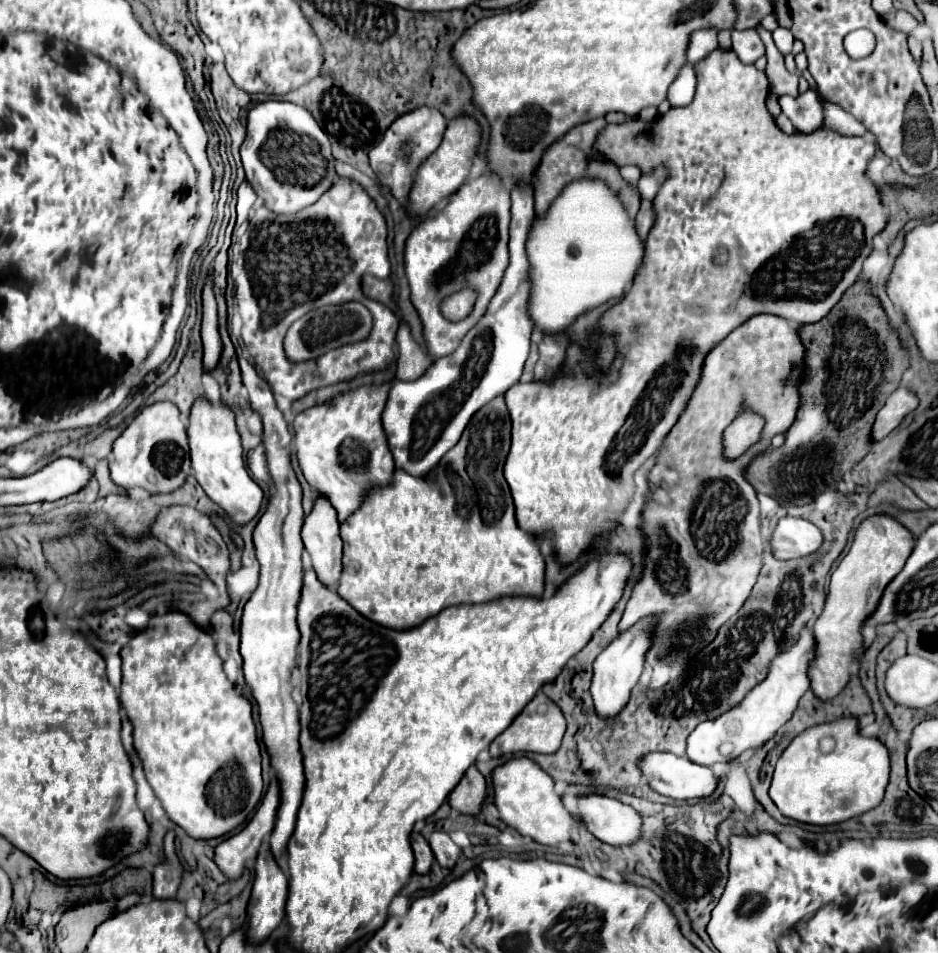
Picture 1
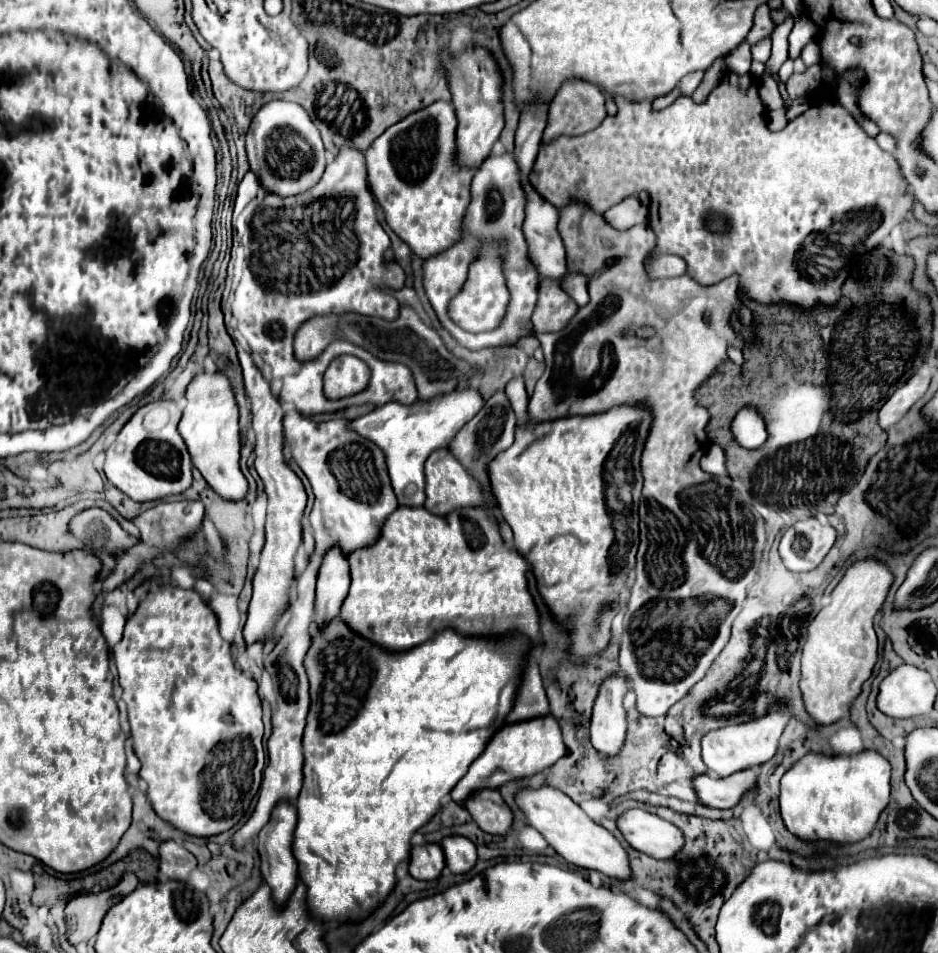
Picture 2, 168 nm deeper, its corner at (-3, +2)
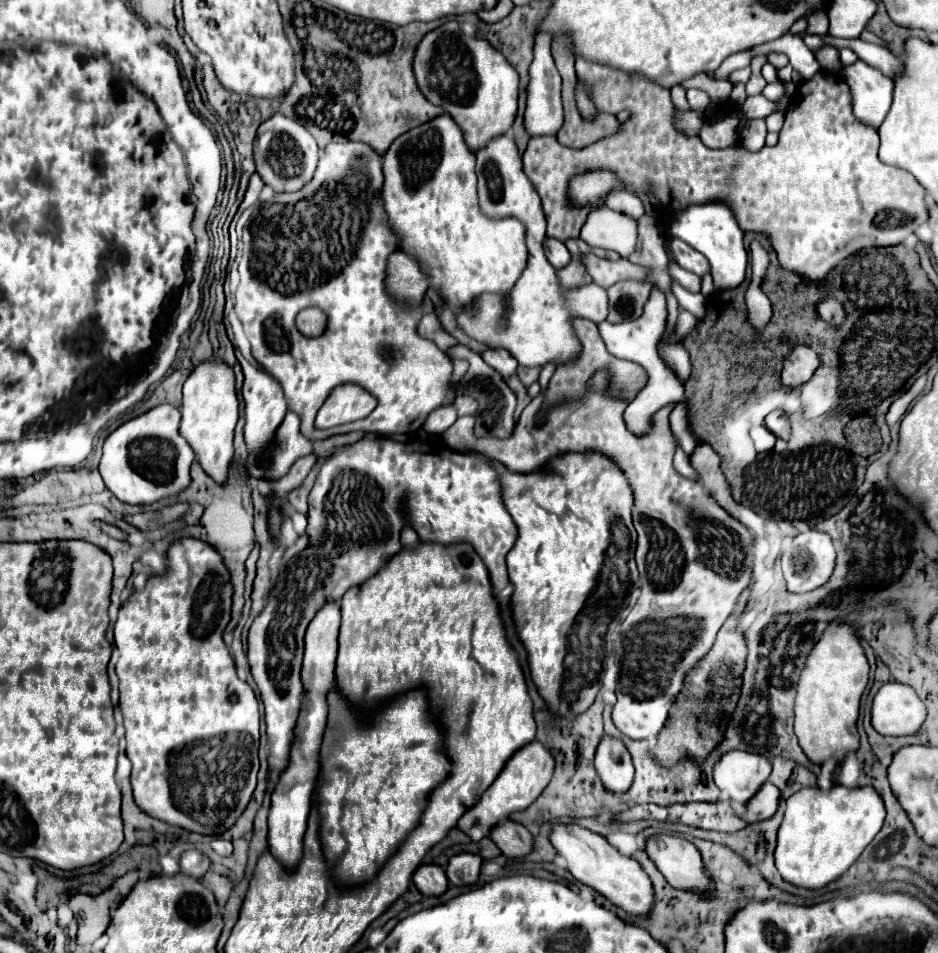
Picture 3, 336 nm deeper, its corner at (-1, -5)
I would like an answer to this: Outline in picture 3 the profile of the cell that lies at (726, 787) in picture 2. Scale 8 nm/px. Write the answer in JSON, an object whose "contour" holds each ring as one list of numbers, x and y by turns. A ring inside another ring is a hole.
{"contour":[[765,782,759,788,759,792,755,792,755,796,745,804,745,810,739,814,739,818,745,820,747,824,765,820,777,810,777,802,779,802,779,790,771,782]]}

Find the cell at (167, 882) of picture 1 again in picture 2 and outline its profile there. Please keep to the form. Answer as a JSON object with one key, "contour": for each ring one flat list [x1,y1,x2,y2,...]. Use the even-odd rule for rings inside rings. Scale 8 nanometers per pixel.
{"contour":[[165,841,159,849,159,869,171,881,187,881,189,873,197,867,197,859,183,845]]}

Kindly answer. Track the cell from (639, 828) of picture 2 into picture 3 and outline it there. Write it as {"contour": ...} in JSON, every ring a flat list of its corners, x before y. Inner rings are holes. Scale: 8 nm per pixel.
{"contour":[[655,834,645,840,645,852,673,888,687,888,711,896,713,884,703,872,701,854,681,836]]}

